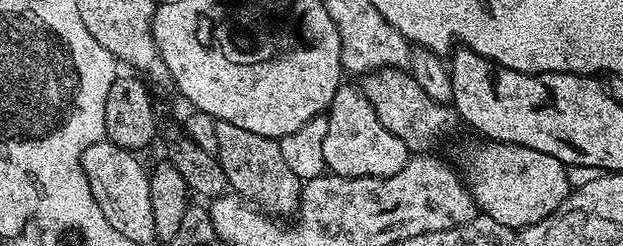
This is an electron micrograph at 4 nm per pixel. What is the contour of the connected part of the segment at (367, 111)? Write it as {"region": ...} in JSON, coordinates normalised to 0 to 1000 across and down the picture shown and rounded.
{"region":[[[559,333],[547,337],[536,382],[533,423],[523,459],[523,581],[517,593],[522,687],[535,715],[560,715],[560,724],[613,724],[626,707],[639,707],[645,675],[658,646],[652,577],[645,561],[632,561],[613,496],[607,496],[607,463],[600,431],[584,394],[576,354],[563,358]]]}

